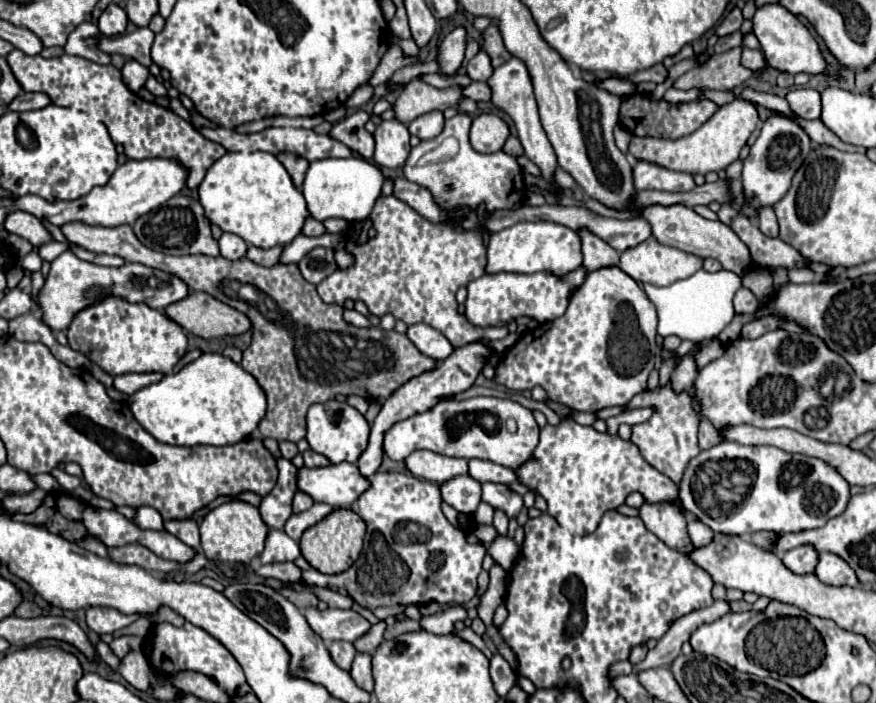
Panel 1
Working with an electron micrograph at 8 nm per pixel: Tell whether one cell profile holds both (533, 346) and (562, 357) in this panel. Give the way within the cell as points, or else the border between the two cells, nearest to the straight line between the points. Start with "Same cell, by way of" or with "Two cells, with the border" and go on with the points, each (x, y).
Same cell, by way of (535, 344), (539, 351), (546, 357)

